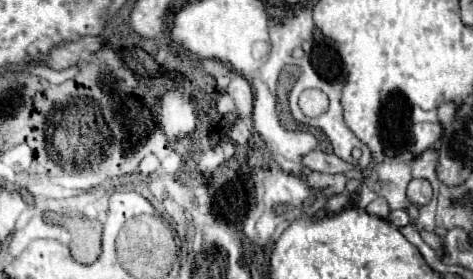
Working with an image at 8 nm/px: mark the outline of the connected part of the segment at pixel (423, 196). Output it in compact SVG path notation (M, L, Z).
M413 178L407 186L407 198L415 204L415 206L423 206L431 200L433 196L433 188L431 182L425 178Z

